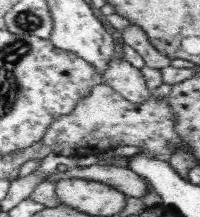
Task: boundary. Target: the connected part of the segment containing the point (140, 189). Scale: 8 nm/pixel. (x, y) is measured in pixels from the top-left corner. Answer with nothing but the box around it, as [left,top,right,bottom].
[46,165,146,199]

